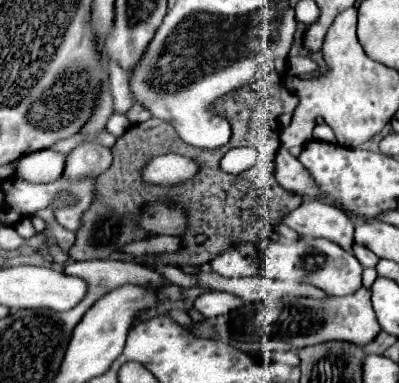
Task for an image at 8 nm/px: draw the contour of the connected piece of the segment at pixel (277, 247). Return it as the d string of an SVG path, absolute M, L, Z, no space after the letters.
M302 236L298 242L262 242L262 260L264 260L264 272L268 278L280 278L280 280L308 280L310 284L316 284L318 288L324 288L324 292L332 296L350 296L362 288L362 266L356 260L352 252L342 250L338 244L332 244L330 240L310 238Z

